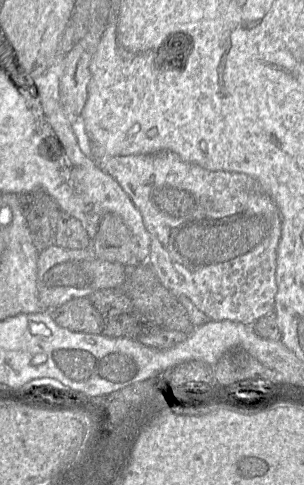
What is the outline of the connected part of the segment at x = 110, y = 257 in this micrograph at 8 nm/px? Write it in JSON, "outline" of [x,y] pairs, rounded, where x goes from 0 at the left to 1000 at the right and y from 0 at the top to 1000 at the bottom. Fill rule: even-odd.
{"outline":[[[355,437],[332,449],[296,511],[336,536],[421,546],[447,544],[444,501],[447,489],[401,447]]]}

